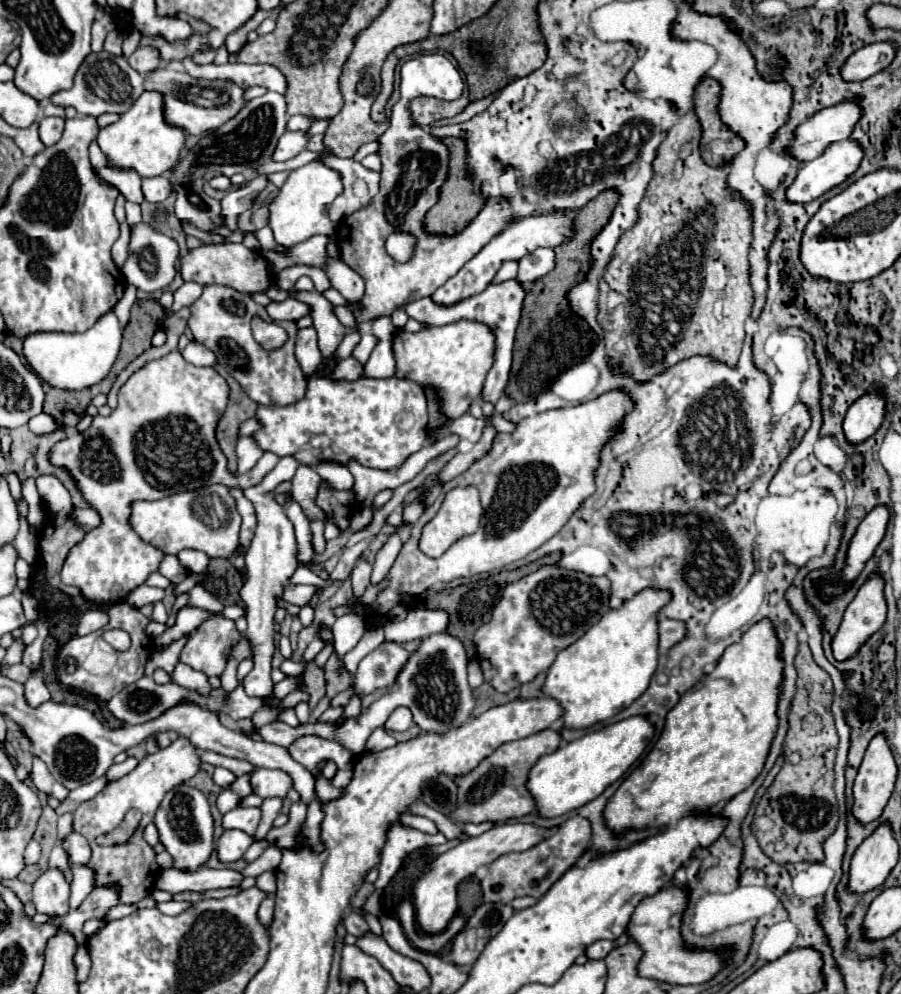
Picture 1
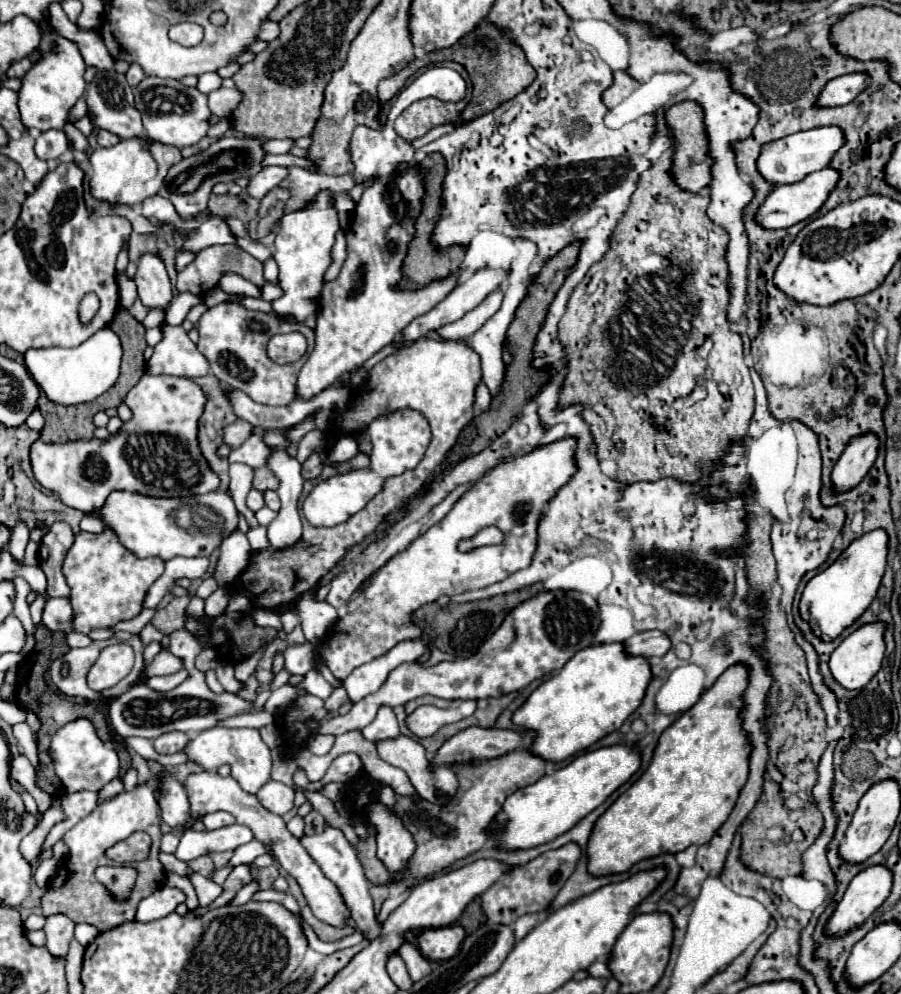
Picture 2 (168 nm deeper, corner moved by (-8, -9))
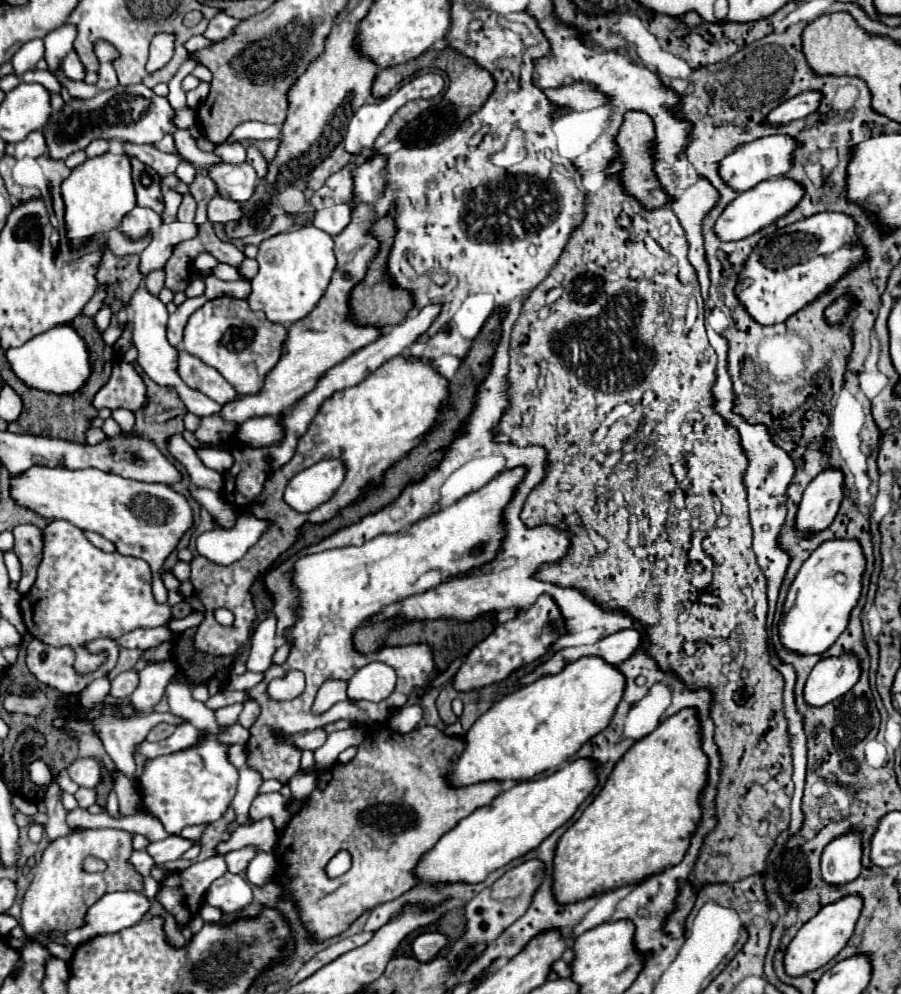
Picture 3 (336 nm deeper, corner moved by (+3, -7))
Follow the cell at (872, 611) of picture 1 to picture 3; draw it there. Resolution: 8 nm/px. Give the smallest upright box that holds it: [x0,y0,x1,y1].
[805,653,859,707]

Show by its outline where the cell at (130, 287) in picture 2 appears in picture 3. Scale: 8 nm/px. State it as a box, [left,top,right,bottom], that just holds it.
[95,307,111,331]

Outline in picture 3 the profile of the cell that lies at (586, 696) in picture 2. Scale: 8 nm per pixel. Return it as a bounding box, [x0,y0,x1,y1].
[445,657,625,787]

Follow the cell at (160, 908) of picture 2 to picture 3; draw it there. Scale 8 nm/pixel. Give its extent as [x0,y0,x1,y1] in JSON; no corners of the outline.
[65,891,149,949]

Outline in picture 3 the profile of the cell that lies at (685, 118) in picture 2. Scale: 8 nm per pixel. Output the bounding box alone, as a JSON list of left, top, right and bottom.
[611,111,669,209]

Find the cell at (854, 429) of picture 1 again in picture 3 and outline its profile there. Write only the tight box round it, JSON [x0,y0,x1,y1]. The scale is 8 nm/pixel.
[795,469,843,539]

